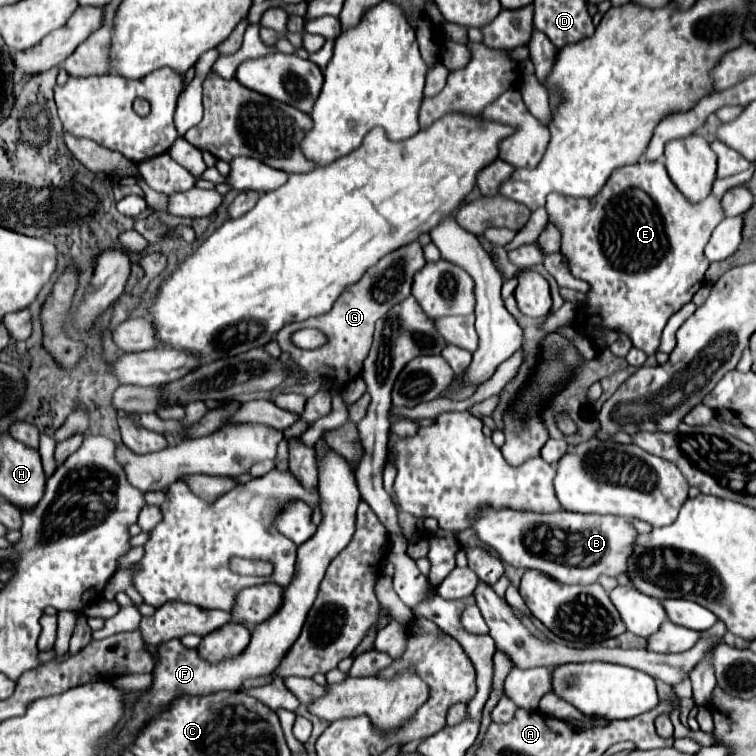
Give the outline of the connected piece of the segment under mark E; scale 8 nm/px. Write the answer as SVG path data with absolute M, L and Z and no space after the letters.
M646 160L616 168L594 198L570 198L556 194L556 200L546 200L548 218L562 232L562 254L568 258L572 276L592 284L592 290L586 294L588 304L578 310L574 328L582 336L588 336L598 350L602 350L604 344L596 338L596 328L604 326L608 330L624 332L636 348L646 354L654 354L668 318L688 304L704 284L704 272L710 264L704 256L704 246L708 244L712 230L724 220L720 210L720 200L714 196L708 196L702 204L692 204L674 186L662 162Z

